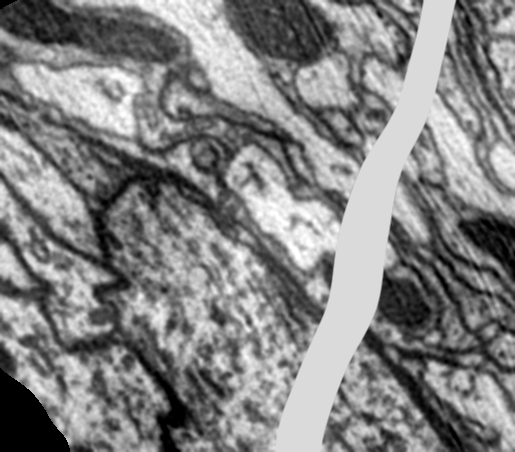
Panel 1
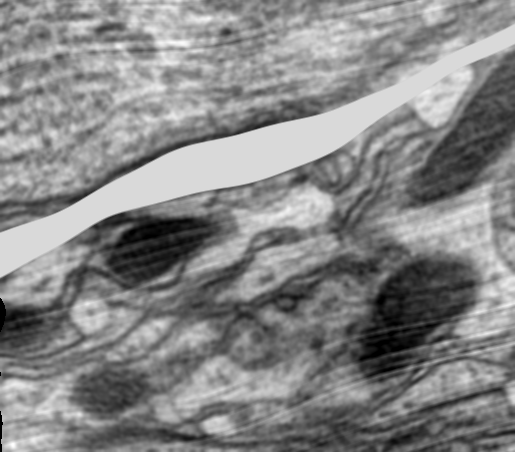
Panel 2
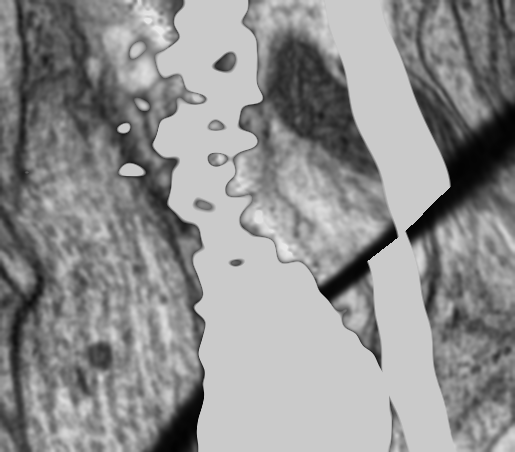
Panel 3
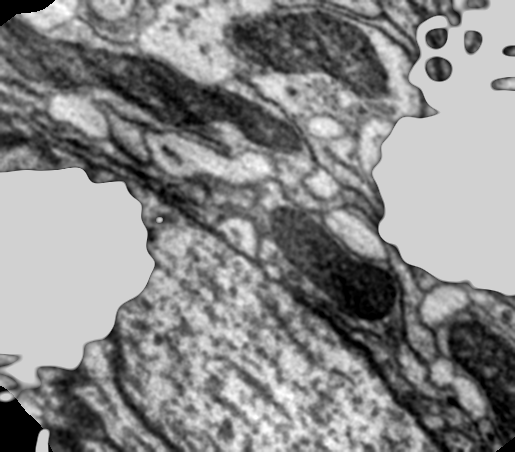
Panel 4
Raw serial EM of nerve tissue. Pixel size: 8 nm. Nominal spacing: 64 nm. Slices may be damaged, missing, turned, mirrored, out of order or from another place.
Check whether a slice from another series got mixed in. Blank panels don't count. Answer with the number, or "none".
none

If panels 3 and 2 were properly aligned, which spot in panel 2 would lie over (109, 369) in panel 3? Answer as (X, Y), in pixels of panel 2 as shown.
(130, 56)

